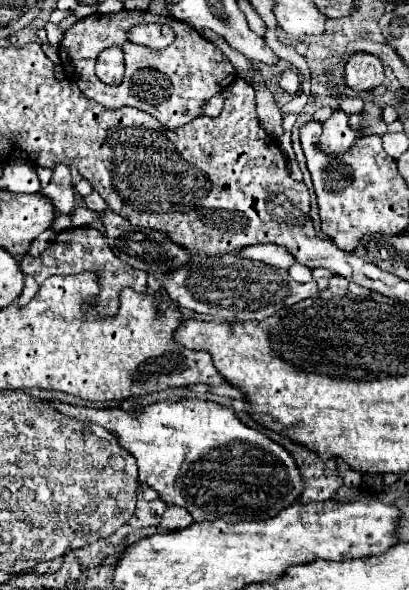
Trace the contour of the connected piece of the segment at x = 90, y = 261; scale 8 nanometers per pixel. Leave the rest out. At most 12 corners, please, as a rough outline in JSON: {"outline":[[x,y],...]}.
{"outline":[[87,226],[59,232],[21,270],[39,284],[51,274],[97,272],[99,306],[117,312],[119,290],[147,290],[147,272],[117,260]]}

